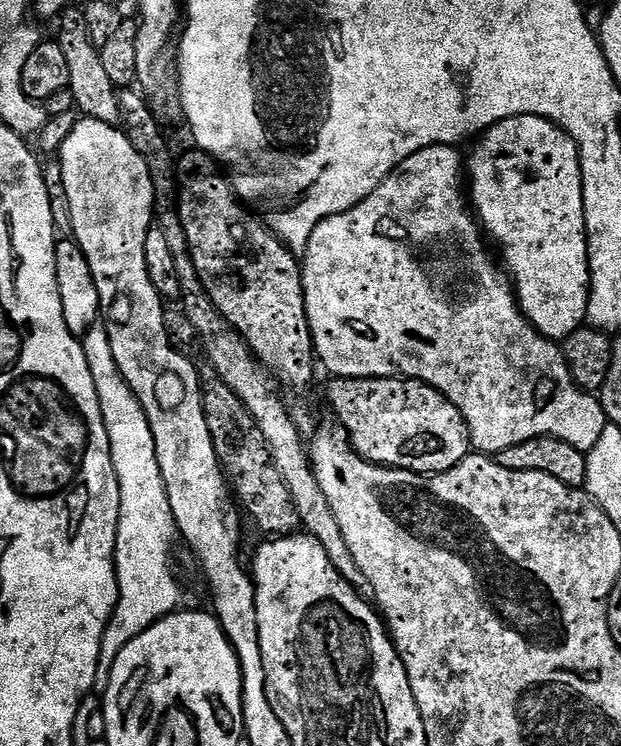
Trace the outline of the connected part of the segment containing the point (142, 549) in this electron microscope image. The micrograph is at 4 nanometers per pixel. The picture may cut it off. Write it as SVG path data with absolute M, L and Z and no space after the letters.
M94 327L82 338L82 343L86 362L90 366L90 378L94 378L94 390L98 390L114 470L120 483L120 517L116 539L116 577L120 601L116 603L102 638L95 687L95 691L102 694L108 688L108 675L120 651L131 640L138 638L138 634L181 607L180 584L172 577L172 564L168 561L172 556L172 543L177 543L178 533L170 502L166 498L162 470L158 470L148 419L130 386L120 377L107 332L103 327Z

